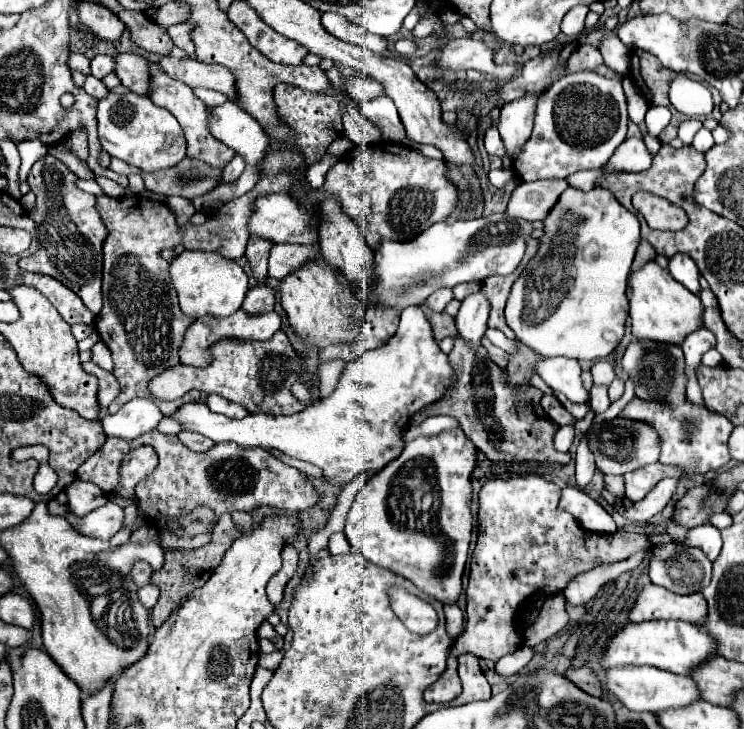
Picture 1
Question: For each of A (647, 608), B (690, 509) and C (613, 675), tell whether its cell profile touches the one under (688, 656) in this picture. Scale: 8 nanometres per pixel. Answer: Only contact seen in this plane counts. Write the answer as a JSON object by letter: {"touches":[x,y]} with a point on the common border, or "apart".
{"A":{"touches":[666,619]},"B":"apart","C":{"touches":[651,666]}}

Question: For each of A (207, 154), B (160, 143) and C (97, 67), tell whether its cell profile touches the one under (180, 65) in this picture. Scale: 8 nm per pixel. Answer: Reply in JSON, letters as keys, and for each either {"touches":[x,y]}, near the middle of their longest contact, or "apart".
{"A":{"touches":[173,77]},"B":"apart","C":"apart"}

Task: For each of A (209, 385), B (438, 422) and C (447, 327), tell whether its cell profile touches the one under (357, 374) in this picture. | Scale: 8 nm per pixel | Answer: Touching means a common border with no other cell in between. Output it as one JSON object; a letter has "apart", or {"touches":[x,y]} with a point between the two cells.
{"A":{"touches":[278,414]},"B":{"touches":[404,432]},"C":{"touches":[429,324]}}

